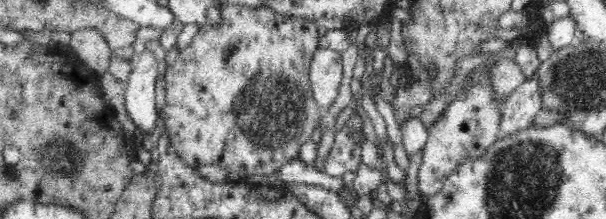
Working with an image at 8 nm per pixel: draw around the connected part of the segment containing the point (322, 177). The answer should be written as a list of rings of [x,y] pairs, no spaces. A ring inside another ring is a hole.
[[[297,158],[281,167],[277,176],[284,185],[287,185],[285,187],[291,187],[291,185],[315,185],[337,191],[337,193],[343,193],[345,189],[349,190],[349,185],[343,179],[321,173],[314,168],[314,164],[305,165]]]

